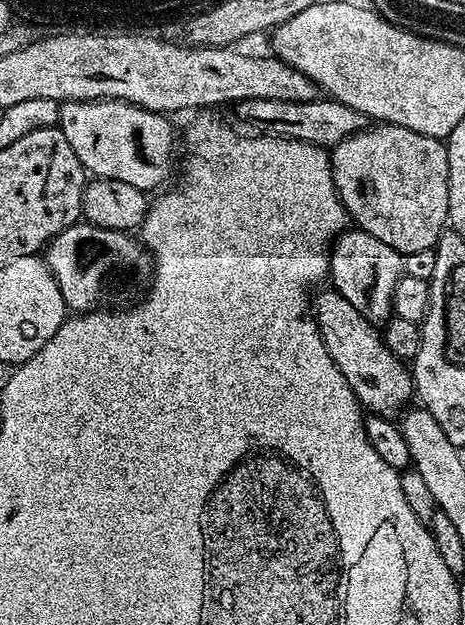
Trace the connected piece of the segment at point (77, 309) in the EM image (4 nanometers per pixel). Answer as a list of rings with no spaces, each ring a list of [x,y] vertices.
[[[89,223],[68,227],[55,237],[44,250],[44,260],[64,295],[67,310],[78,315],[109,306],[114,289],[125,281],[147,280],[152,273],[152,258],[137,236]]]

